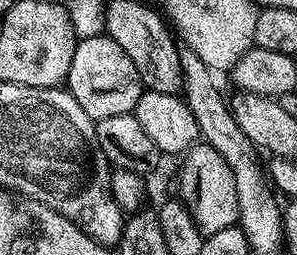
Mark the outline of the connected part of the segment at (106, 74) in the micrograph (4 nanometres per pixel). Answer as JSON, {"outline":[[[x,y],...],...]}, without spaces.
{"outline":[[[107,35],[99,37],[81,37],[77,40],[74,51],[74,63],[70,63],[66,88],[72,98],[90,115],[93,121],[110,119],[110,115],[126,115],[133,112],[138,99],[145,91],[134,63]]]}

